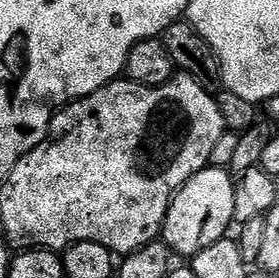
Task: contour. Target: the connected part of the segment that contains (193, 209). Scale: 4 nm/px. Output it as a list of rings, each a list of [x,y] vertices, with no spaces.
[[[212,166],[197,172],[173,196],[169,209],[165,214],[163,239],[165,245],[174,253],[185,258],[199,254],[199,250],[207,250],[215,242],[226,239],[229,227],[235,221],[235,180],[224,168]]]

